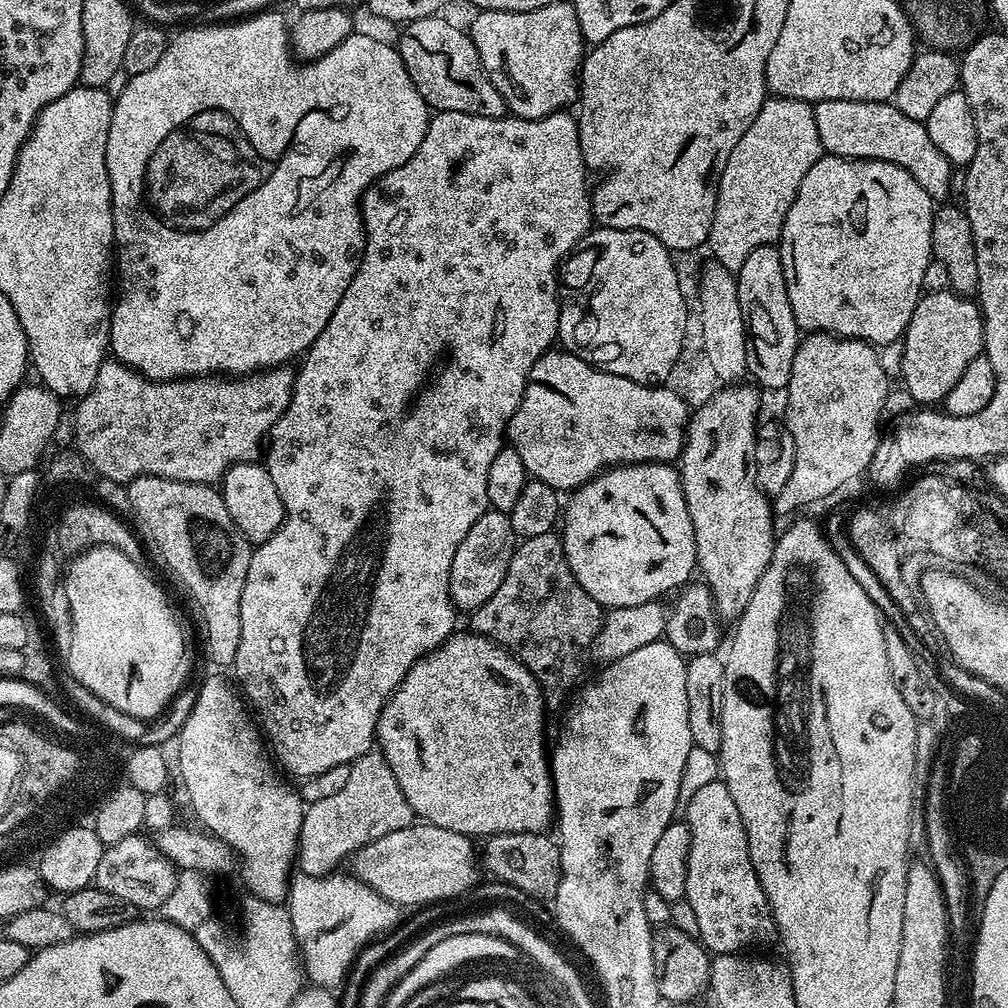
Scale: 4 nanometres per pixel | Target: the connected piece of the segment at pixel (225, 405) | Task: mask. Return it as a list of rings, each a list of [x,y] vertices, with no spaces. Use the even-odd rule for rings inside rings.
[[[115,358],[105,359],[103,366],[98,370],[98,378],[93,388],[85,396],[79,397],[76,408],[76,420],[74,419],[74,448],[80,456],[92,468],[97,477],[105,476],[108,480],[120,486],[126,486],[134,478],[139,476],[157,476],[167,480],[178,482],[194,482],[195,484],[219,485],[224,479],[226,470],[235,464],[253,463],[261,455],[262,445],[271,432],[273,426],[282,418],[282,414],[290,406],[292,386],[294,383],[293,369],[288,366],[269,368],[263,372],[249,374],[239,378],[229,378],[224,374],[211,376],[189,376],[183,380],[151,380],[141,372],[135,372],[133,368],[127,368]]]

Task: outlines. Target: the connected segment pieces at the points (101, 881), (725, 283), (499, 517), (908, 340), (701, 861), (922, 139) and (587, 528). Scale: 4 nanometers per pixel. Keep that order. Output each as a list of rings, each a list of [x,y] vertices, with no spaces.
[[[140,834],[127,836],[122,838],[122,842],[107,845],[102,854],[102,862],[98,862],[94,884],[106,894],[114,894],[114,898],[122,898],[122,902],[133,904],[137,910],[156,910],[175,890],[178,872],[172,861],[157,850],[151,839],[143,840],[142,837]]]
[[[710,260],[698,275],[699,314],[703,323],[704,350],[715,369],[719,383],[739,383],[748,372],[745,320],[738,303],[735,275],[720,263]]]
[[[489,510],[470,526],[470,534],[462,538],[452,563],[450,591],[452,602],[461,613],[471,614],[494,598],[498,586],[502,586],[502,578],[506,578],[506,570],[510,570],[510,558],[516,553],[517,543],[509,513]]]
[[[951,290],[946,292],[924,292],[918,306],[902,337],[904,353],[902,354],[900,376],[902,387],[911,394],[920,406],[936,406],[943,402],[954,390],[954,382],[962,378],[966,366],[981,356],[984,350],[984,317],[980,314],[980,305],[975,299],[961,296]]]
[[[714,778],[709,784],[701,784],[689,796],[692,797],[688,800],[686,823],[688,833],[692,835],[692,845],[688,848],[688,877],[684,896],[692,907],[692,916],[696,919],[695,931],[700,943],[712,954],[736,954],[741,951],[739,948],[743,944],[750,943],[759,934],[764,923],[769,923],[768,900],[756,876],[756,867],[748,853],[748,835],[727,784],[723,779]]]
[[[817,100],[814,104],[814,123],[818,125],[818,138],[822,138],[825,153],[844,156],[848,160],[881,160],[890,162],[910,174],[933,201],[949,199],[954,165],[934,146],[927,123],[906,118],[895,103],[854,102],[853,100]]]
[[[671,463],[666,464],[622,464],[614,468],[609,468],[596,476],[593,480],[588,480],[582,487],[575,489],[571,493],[566,507],[562,512],[562,539],[564,542],[564,553],[574,574],[574,578],[586,590],[586,594],[591,600],[596,601],[601,609],[611,610],[613,608],[625,608],[626,606],[642,606],[651,600],[664,598],[667,592],[675,593],[685,587],[693,579],[697,571],[696,566],[696,543],[694,542],[694,526],[690,522],[690,510],[686,506],[686,498],[682,490],[679,471]]]

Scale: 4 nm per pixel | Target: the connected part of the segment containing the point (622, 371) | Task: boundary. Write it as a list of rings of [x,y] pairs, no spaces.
[[[593,227],[564,257],[558,269],[560,331],[558,340],[567,351],[601,372],[618,374],[639,384],[667,385],[680,360],[687,306],[678,286],[672,253],[654,234],[642,230]]]

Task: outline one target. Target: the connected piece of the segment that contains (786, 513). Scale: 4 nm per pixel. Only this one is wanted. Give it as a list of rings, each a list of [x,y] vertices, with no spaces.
[[[809,332],[801,339],[797,352],[795,352],[789,384],[784,394],[784,396],[786,396],[786,418],[784,418],[784,424],[785,427],[790,430],[791,437],[794,438],[794,470],[791,471],[791,476],[787,479],[786,486],[783,487],[783,490],[780,491],[776,497],[773,497],[771,505],[773,517],[775,519],[780,520],[780,518],[786,517],[786,519],[789,519],[792,515],[796,514],[794,512],[798,508],[806,504],[812,504],[816,501],[825,501],[828,494],[832,494],[832,492],[838,490],[845,481],[861,477],[867,473],[880,441],[880,429],[878,430],[878,424],[880,418],[883,419],[885,399],[887,398],[889,391],[890,378],[885,374],[884,368],[882,368],[879,351],[873,345],[865,343],[864,340],[852,340],[849,336],[833,336],[826,332]]]

